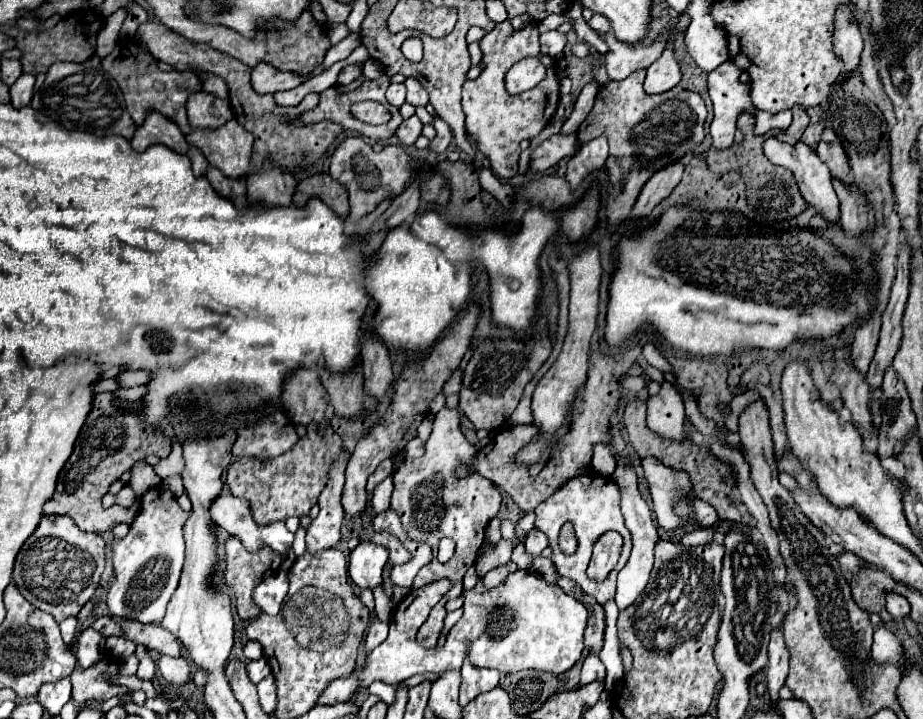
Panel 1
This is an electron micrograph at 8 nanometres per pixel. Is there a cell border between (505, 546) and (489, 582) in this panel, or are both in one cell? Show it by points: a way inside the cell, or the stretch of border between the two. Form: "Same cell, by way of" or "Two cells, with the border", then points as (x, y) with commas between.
Two cells, with the border (481, 578), (483, 578), (490, 570), (500, 567), (502, 565), (506, 565), (511, 560)

